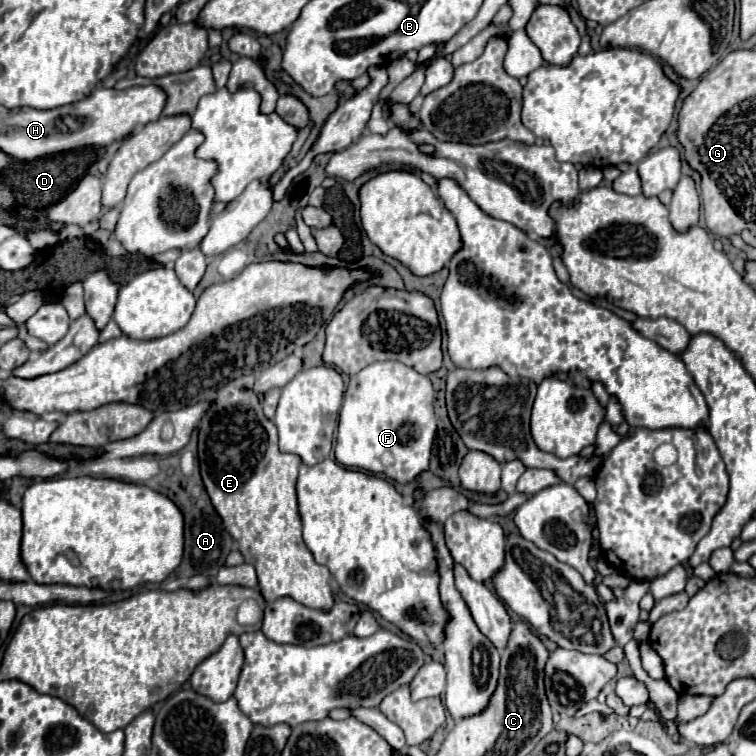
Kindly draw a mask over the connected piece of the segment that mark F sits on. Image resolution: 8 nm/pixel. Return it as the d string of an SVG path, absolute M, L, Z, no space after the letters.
M374 362L362 368L356 376L350 378L344 404L340 410L340 424L336 436L336 462L344 468L368 472L368 474L382 474L384 478L396 480L400 484L412 482L420 472L428 470L430 452L436 438L436 416L434 416L434 388L428 376L418 374L410 366L402 362Z

